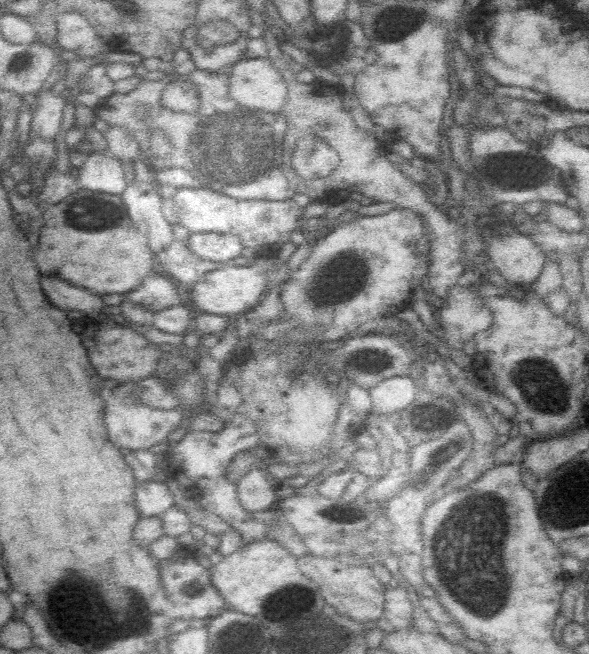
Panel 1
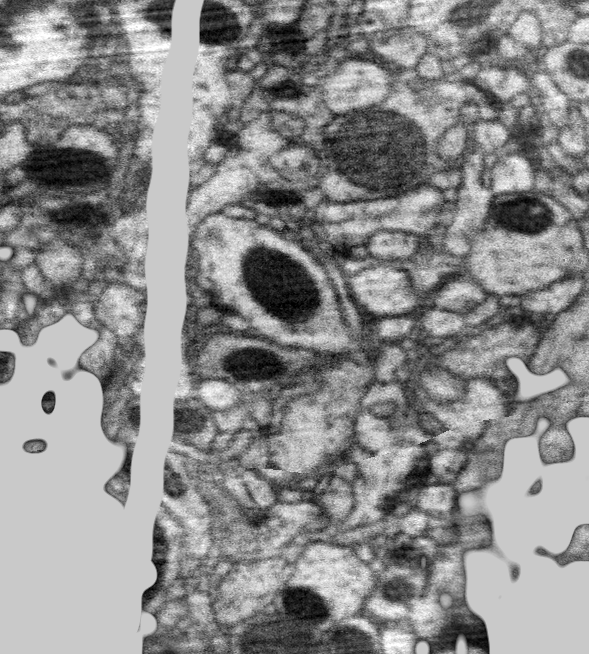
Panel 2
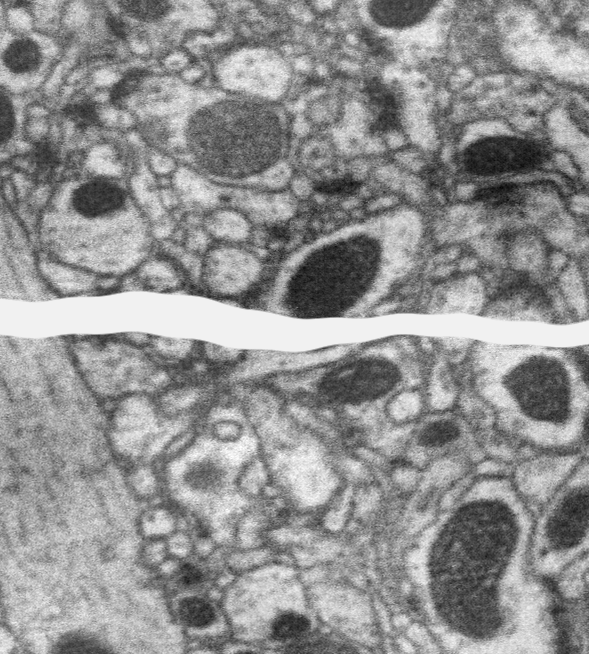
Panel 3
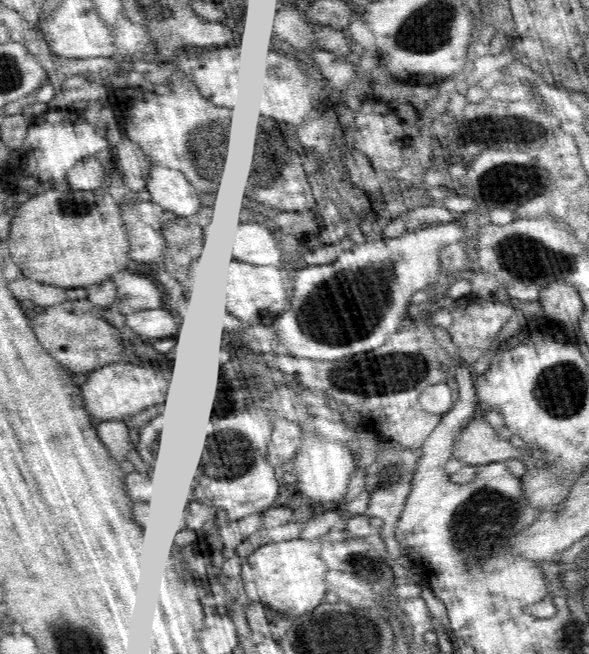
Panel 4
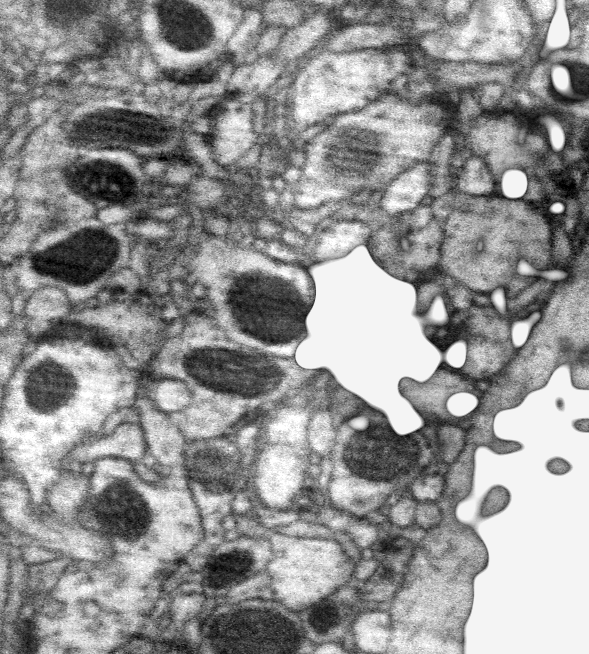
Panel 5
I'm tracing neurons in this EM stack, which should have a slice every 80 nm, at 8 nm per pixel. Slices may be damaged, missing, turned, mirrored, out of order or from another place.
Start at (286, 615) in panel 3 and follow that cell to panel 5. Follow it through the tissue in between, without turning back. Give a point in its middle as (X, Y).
(303, 572)

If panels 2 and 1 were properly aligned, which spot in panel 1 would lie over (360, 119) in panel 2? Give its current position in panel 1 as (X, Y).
(252, 118)

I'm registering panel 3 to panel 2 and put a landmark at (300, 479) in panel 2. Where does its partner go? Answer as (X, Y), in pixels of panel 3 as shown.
(294, 500)

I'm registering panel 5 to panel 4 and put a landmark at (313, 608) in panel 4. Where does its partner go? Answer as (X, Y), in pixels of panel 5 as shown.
(283, 607)

